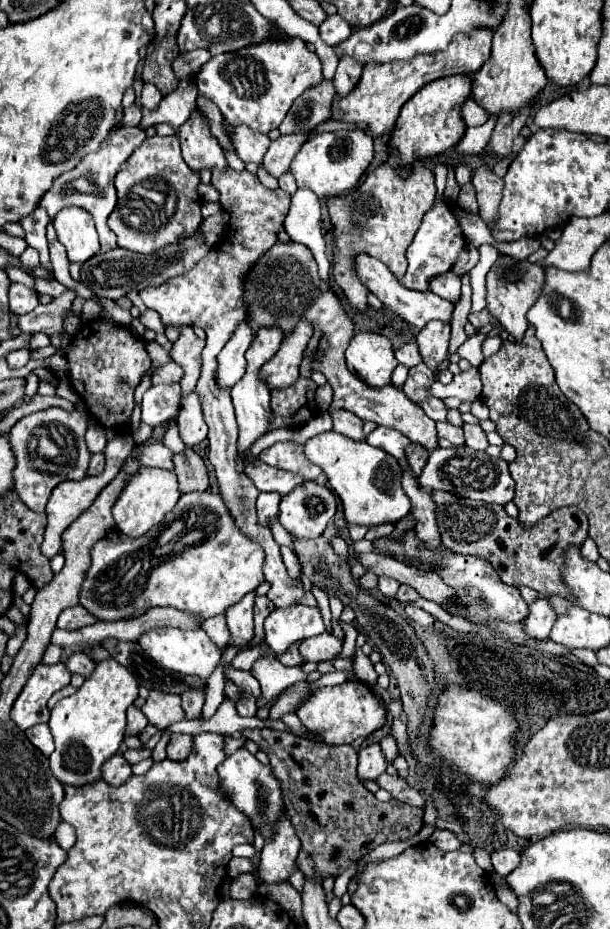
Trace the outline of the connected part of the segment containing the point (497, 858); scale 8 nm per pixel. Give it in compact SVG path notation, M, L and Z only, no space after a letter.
M501 849L491 855L493 869L503 877L507 877L511 871L515 871L519 867L519 859L521 859L521 855L515 849Z

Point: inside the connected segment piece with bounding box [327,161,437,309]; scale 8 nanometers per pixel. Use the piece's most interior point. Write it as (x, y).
(380, 218)

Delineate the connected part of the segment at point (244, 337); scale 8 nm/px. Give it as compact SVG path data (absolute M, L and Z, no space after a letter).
M239 323L229 343L217 357L217 385L219 389L233 387L245 373L245 351L251 345L251 329L247 323Z

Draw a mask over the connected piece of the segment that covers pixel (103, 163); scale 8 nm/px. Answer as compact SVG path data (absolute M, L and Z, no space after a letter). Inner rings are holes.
M115 127L115 129L111 129L109 137L101 143L101 149L95 151L95 153L89 153L87 157L83 157L81 163L75 169L59 175L53 181L53 187L39 201L39 207L47 210L51 221L60 210L64 207L69 207L69 204L87 209L93 215L93 219L95 219L95 227L97 227L99 235L100 250L95 255L100 255L105 253L105 251L109 251L109 249L113 249L113 247L117 247L116 235L107 227L107 217L111 215L111 211L115 209L115 203L117 203L117 191L115 191L115 185L113 185L113 177L119 171L119 167L131 157L131 153L143 141L145 141L145 133L139 127L133 127L133 129ZM69 183L73 183L77 190L75 193L67 193L65 189L61 189L61 185L69 185Z

